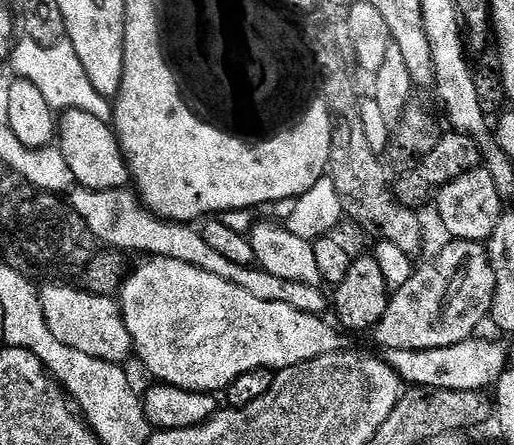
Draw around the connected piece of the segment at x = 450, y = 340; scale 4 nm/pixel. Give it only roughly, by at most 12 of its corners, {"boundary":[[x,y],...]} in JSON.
{"boundary":[[446,246],[389,299],[386,350],[451,348],[490,317],[497,271]]}

